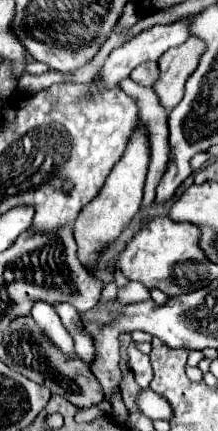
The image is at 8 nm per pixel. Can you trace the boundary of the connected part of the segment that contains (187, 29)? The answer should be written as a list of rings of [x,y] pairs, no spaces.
[[[183,16],[183,18],[179,18],[177,22],[167,24],[167,26],[157,24],[157,26],[149,28],[149,30],[143,30],[143,32],[137,34],[131,42],[123,44],[121,48],[117,48],[117,50],[113,50],[113,52],[109,54],[109,58],[105,60],[103,70],[101,70],[101,74],[99,74],[99,80],[105,82],[107,86],[115,86],[115,84],[119,84],[123,78],[127,78],[129,72],[131,72],[135,66],[139,66],[141,62],[147,62],[147,60],[155,60],[155,62],[157,62],[157,58],[161,58],[163,52],[167,52],[167,50],[173,48],[173,46],[181,46],[189,36],[191,36],[191,16]]]

